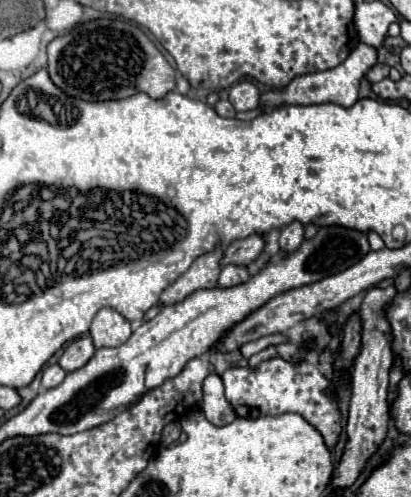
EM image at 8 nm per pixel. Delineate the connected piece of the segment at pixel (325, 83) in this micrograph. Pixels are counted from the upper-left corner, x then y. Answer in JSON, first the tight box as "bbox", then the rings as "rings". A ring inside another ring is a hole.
{"bbox":[260,43,377,108],"rings":[[[359,43],[351,53],[349,53],[349,57],[343,61],[343,63],[339,63],[337,67],[333,67],[333,69],[327,69],[327,71],[321,71],[321,73],[309,73],[309,75],[301,75],[301,77],[295,77],[283,91],[285,91],[285,97],[282,91],[278,90],[269,90],[267,95],[263,95],[263,97],[269,97],[269,103],[265,103],[265,105],[261,105],[261,96],[260,96],[260,106],[264,108],[276,108],[284,104],[285,105],[317,105],[317,103],[335,103],[335,105],[343,105],[343,107],[351,107],[355,101],[357,101],[357,93],[359,93],[359,83],[361,83],[361,79],[363,79],[363,75],[365,75],[365,71],[369,69],[369,67],[373,67],[377,63],[377,49],[375,47],[371,47],[371,45],[367,45],[367,43]]]}

